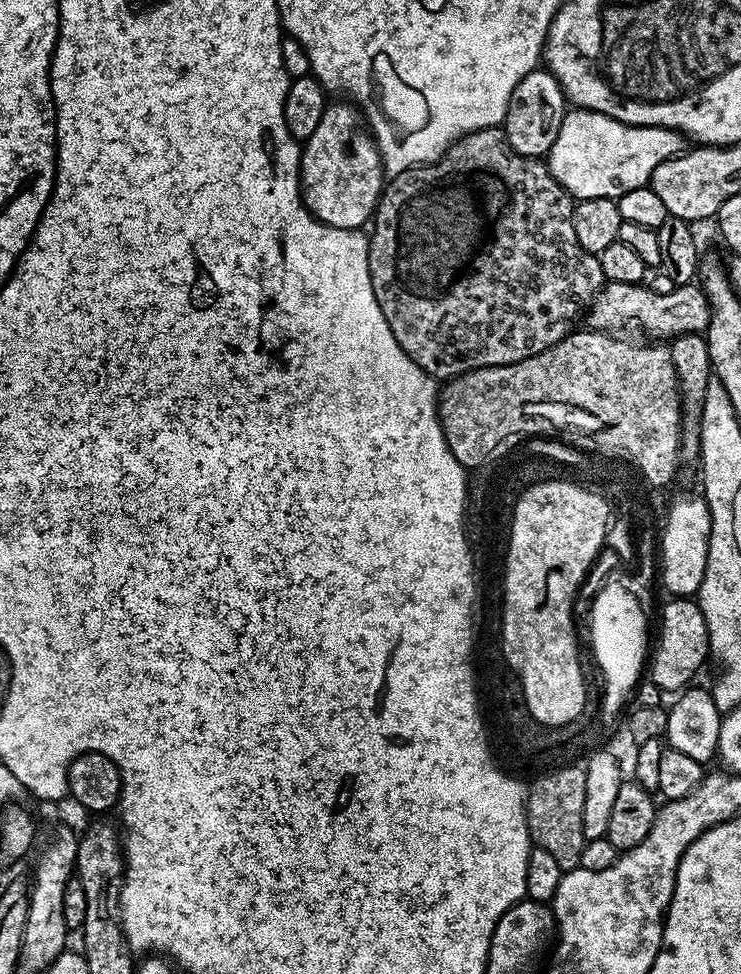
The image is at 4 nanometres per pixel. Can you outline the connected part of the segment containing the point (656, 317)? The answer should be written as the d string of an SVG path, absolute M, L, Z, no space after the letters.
M696 282L679 285L670 294L656 294L648 286L638 284L605 283L586 312L589 329L611 333L627 324L637 324L642 331L652 335L649 337L659 338L664 342L691 332L707 333L711 317L712 307L708 305L703 287Z

